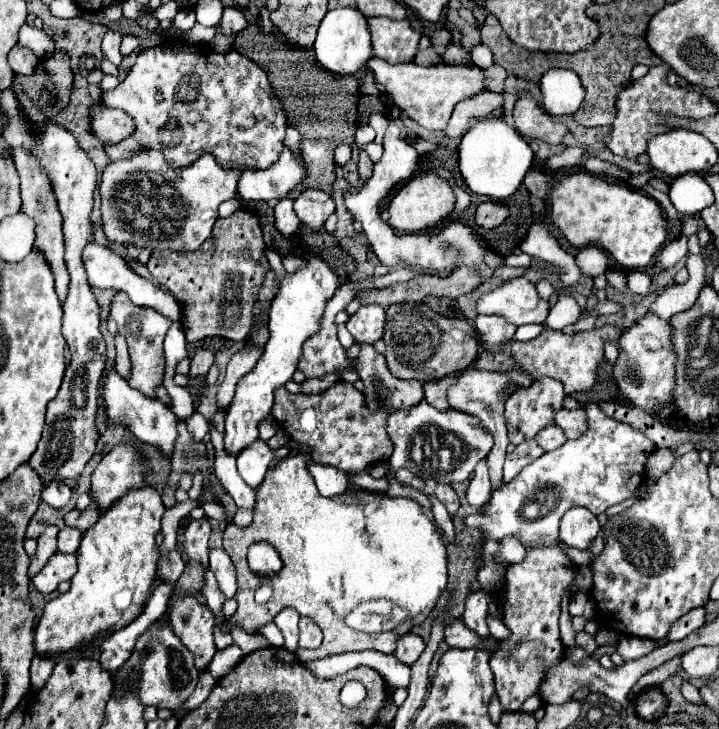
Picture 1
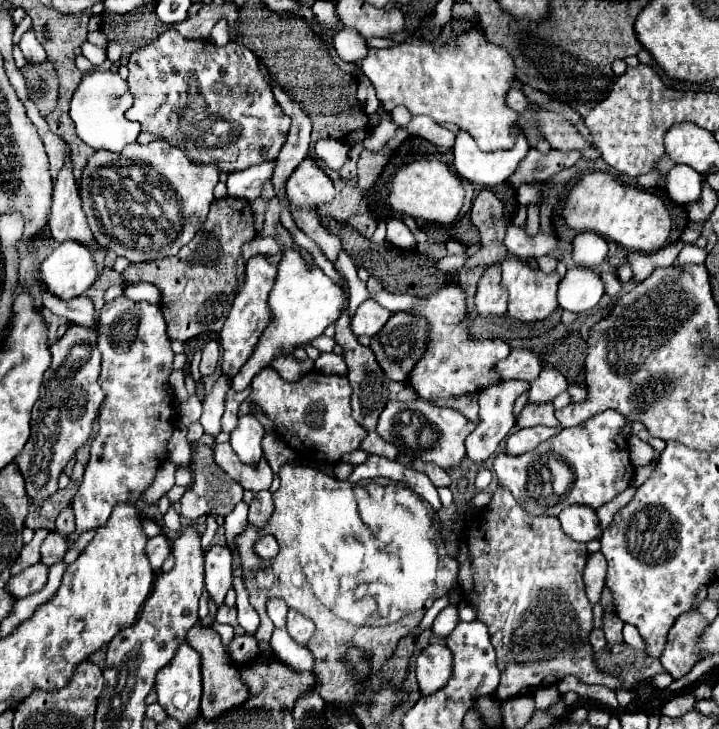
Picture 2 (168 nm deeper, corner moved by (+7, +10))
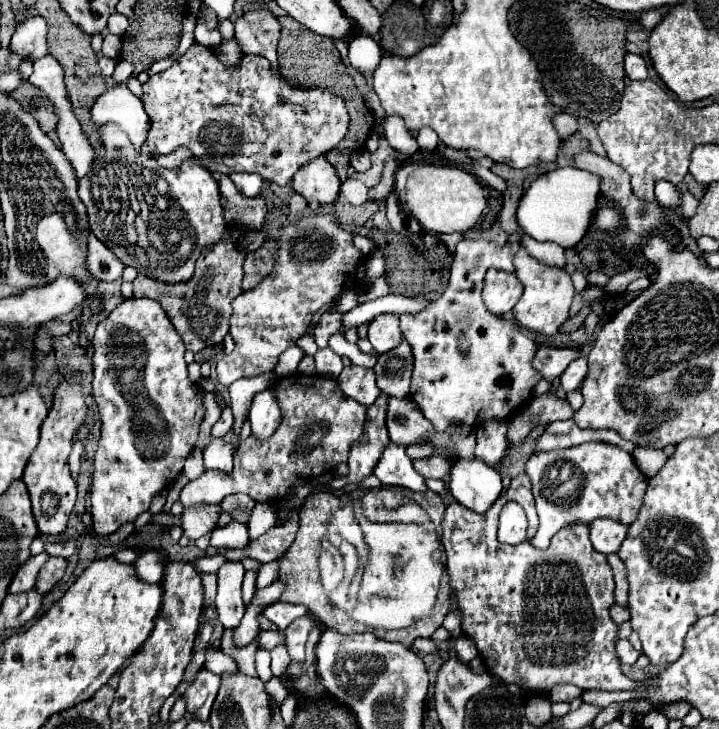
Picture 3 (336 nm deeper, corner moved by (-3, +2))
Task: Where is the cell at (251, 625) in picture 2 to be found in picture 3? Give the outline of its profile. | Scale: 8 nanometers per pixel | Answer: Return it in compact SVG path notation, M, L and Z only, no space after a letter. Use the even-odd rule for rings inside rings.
M256 650L256 670L262 682L268 682L270 678L274 678L272 670L270 670L270 652L268 650Z

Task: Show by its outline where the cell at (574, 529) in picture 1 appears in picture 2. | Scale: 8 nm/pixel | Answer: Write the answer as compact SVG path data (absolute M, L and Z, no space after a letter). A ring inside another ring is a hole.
M568 506L558 514L558 520L562 524L562 530L576 542L590 542L594 538L600 538L600 524L596 510L590 510L590 506Z

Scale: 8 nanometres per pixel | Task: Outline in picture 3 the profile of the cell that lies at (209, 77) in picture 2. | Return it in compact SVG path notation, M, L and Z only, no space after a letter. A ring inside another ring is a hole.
M192 44L168 70L150 76L144 84L144 108L150 116L146 142L156 156L170 154L178 146L186 146L194 152L198 164L214 174L254 172L276 186L286 186L304 162L334 150L346 136L350 122L344 98L336 92L326 88L296 88L280 74L272 74L270 62L264 56L248 54L242 66L226 68L220 64L214 50L200 44Z

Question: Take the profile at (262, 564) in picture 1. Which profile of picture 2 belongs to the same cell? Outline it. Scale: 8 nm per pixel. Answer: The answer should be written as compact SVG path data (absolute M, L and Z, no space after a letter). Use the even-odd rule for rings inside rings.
M262 534L256 542L254 542L254 554L264 558L264 560L270 560L278 554L278 542L274 536L270 534Z

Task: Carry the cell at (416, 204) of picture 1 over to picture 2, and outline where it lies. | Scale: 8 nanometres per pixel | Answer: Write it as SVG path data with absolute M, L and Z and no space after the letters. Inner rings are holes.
M418 160L396 172L388 202L390 208L400 212L402 216L410 216L422 222L452 224L462 208L462 200L464 200L462 180L446 164L438 160Z

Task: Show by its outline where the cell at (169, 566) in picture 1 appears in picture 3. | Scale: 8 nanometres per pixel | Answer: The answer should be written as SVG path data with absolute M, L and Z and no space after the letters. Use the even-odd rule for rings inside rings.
M148 550L148 552L142 552L134 562L132 562L134 570L136 570L136 576L142 580L142 582L148 582L148 584L158 584L162 574L164 574L164 556L156 550Z

